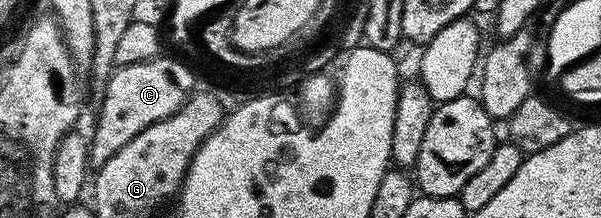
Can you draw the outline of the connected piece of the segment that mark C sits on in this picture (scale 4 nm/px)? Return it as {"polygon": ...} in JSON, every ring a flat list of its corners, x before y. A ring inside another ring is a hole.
{"polygon":[[159,55,147,61,118,66,114,70,108,81,103,103,97,109,96,129,89,139,88,164,92,168,100,168,139,131,145,130,154,122,170,117,182,108,188,92,196,84,196,74,186,62,177,59]]}

